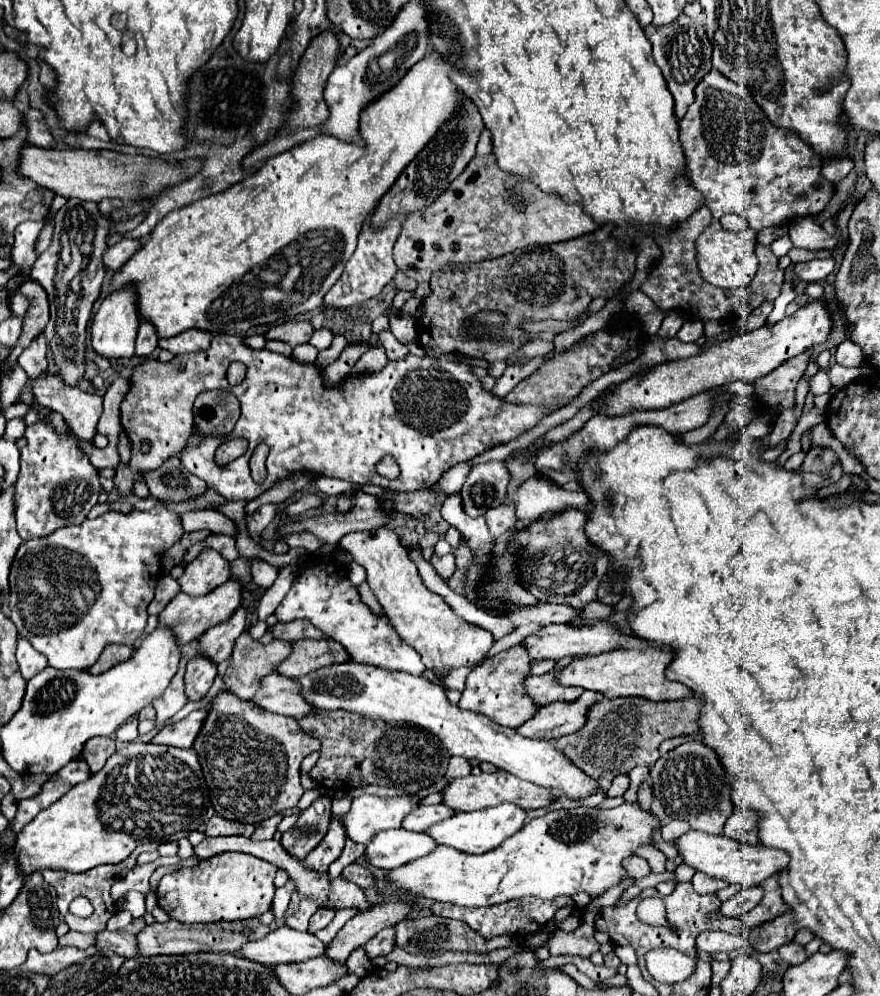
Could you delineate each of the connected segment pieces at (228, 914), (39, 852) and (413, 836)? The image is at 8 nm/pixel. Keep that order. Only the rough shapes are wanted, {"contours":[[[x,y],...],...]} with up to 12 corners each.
{"contours":[[[219,853],[165,875],[159,907],[179,923],[259,917],[277,867]],[[207,709],[125,743],[17,833],[25,875],[81,873],[215,811]],[[389,829],[365,855],[375,867],[395,869],[439,845],[425,833]]]}

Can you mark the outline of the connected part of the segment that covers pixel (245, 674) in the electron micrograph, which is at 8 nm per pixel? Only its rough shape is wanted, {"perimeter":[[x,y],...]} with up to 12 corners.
{"perimeter":[[245,631],[233,649],[225,689],[253,699],[293,643],[263,645]]}

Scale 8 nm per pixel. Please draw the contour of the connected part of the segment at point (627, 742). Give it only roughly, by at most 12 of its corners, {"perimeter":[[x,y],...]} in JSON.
{"perimeter":[[701,697],[595,703],[555,747],[591,779],[653,765],[699,733]]}

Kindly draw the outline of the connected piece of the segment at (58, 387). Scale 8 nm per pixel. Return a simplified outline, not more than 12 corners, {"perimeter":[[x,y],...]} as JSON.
{"perimeter":[[55,375],[33,383],[39,405],[93,441],[103,397],[65,387]]}

